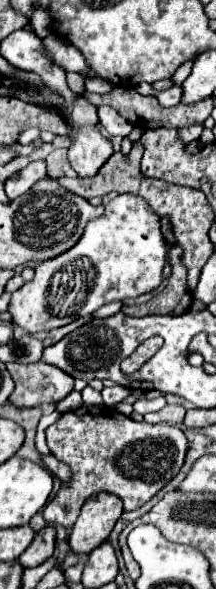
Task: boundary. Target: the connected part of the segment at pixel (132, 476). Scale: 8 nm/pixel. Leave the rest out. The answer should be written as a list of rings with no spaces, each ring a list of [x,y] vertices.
[[[80,406],[78,410],[62,414],[62,418],[56,424],[46,428],[46,440],[48,440],[48,448],[50,448],[52,456],[70,468],[72,480],[62,482],[58,494],[42,510],[42,516],[44,516],[46,524],[60,524],[64,528],[70,528],[74,524],[74,518],[78,516],[86,498],[90,498],[96,492],[110,492],[110,494],[118,496],[124,502],[124,510],[140,508],[152,496],[156,496],[180,472],[186,452],[188,452],[188,440],[178,426],[136,422],[136,420],[120,414],[118,410],[106,408],[106,406]]]

